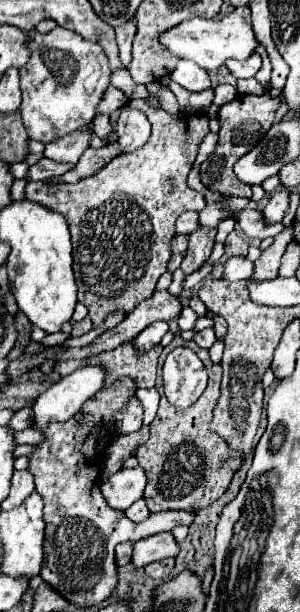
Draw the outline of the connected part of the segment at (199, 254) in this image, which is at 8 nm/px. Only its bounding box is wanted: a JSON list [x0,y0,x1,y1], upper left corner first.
[168,227,216,297]

